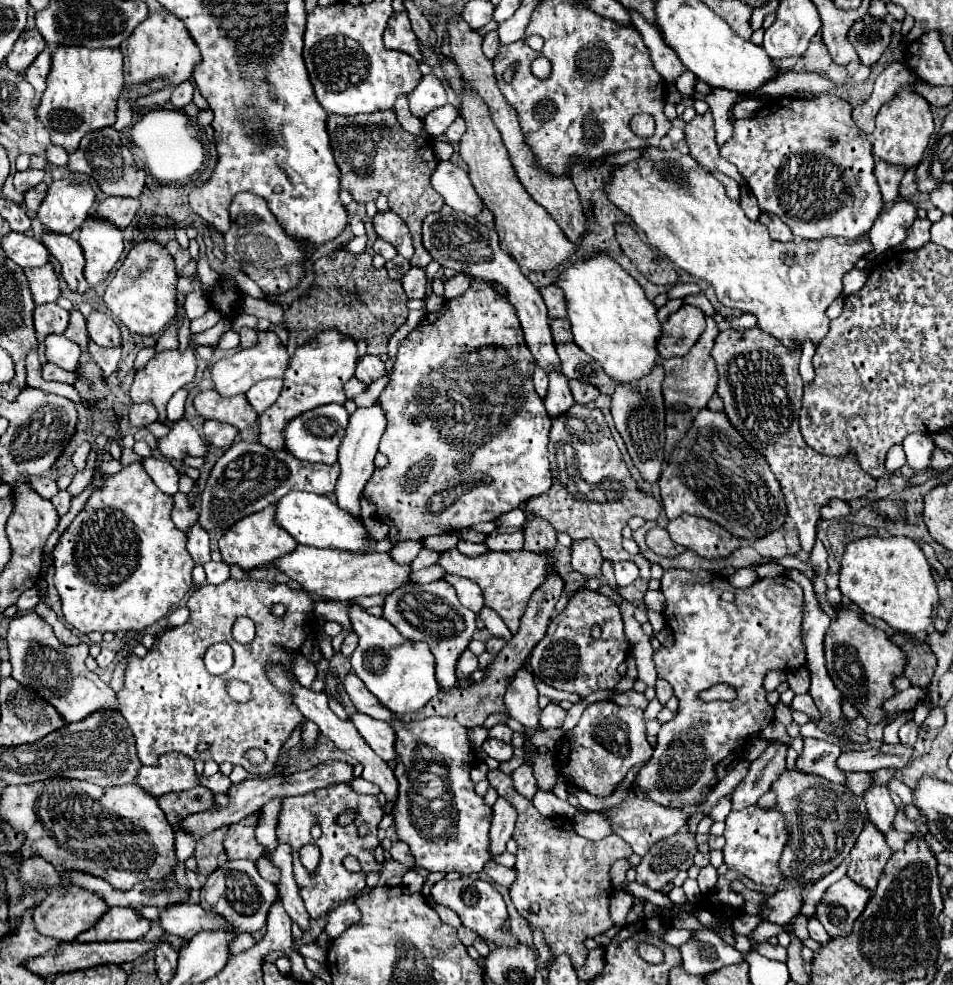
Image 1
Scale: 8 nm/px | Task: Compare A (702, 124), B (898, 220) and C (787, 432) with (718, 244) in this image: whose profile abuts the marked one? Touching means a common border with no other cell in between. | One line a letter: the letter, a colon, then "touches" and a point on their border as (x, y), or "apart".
A: touches (698, 162)
B: touches (872, 246)
C: touches (777, 339)

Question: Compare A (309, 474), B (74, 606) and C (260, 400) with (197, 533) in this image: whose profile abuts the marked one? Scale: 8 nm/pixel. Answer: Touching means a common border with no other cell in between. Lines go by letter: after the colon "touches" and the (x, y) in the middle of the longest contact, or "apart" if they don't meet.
A: touches (203, 528)
B: touches (188, 551)
C: apart

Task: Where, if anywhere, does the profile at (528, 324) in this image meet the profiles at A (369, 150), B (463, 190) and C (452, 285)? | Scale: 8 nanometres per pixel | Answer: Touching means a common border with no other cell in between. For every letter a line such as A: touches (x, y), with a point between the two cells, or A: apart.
A: touches (421, 232)
B: touches (460, 210)
C: touches (464, 273)

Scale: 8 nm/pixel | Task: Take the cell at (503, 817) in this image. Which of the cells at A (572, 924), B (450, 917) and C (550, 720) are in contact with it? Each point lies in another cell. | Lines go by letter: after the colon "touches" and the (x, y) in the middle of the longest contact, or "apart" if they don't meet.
A: touches (515, 811)
B: apart
C: apart

